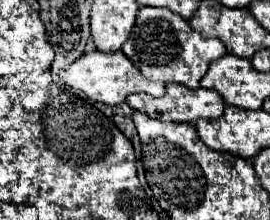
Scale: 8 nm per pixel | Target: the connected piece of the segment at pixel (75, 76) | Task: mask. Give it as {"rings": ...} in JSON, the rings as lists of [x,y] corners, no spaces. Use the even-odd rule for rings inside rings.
{"rings":[[[91,51],[75,59],[65,77],[65,85],[83,91],[93,101],[105,103],[105,105],[119,105],[125,101],[131,93],[149,93],[153,97],[161,97],[165,93],[165,83],[161,81],[147,81],[141,71],[125,57],[123,51],[117,53],[103,53],[103,51]]]}

